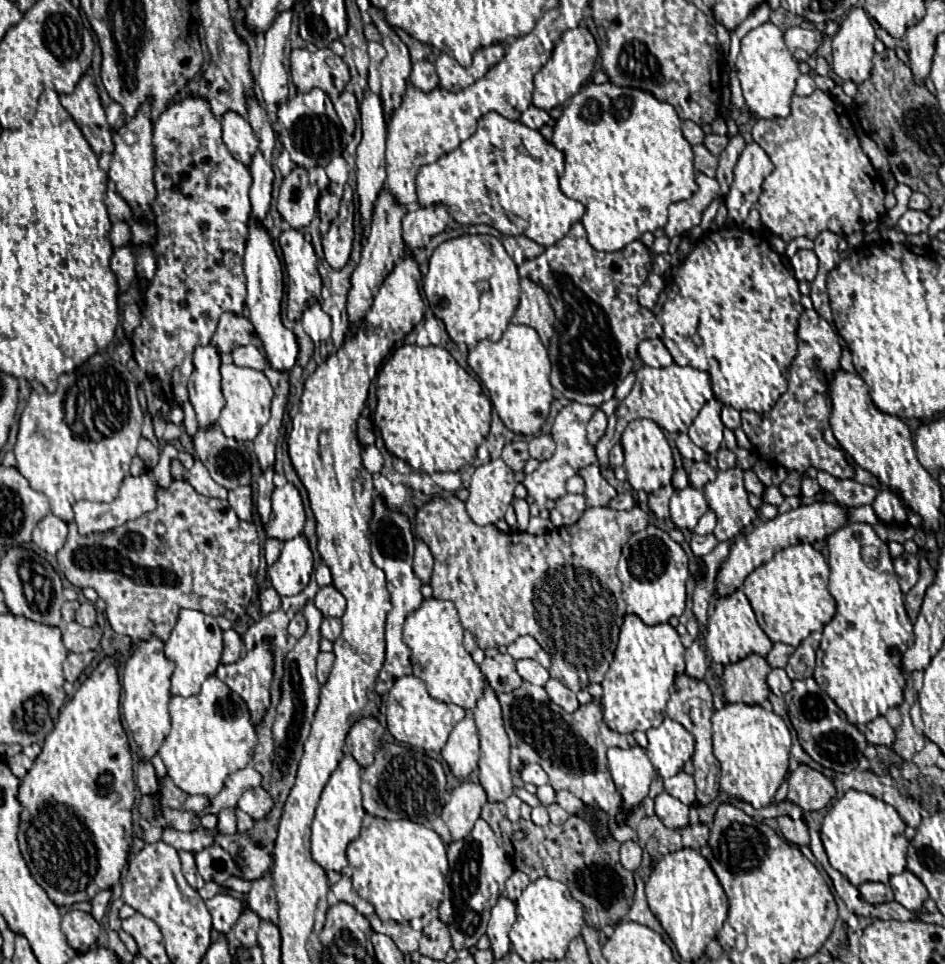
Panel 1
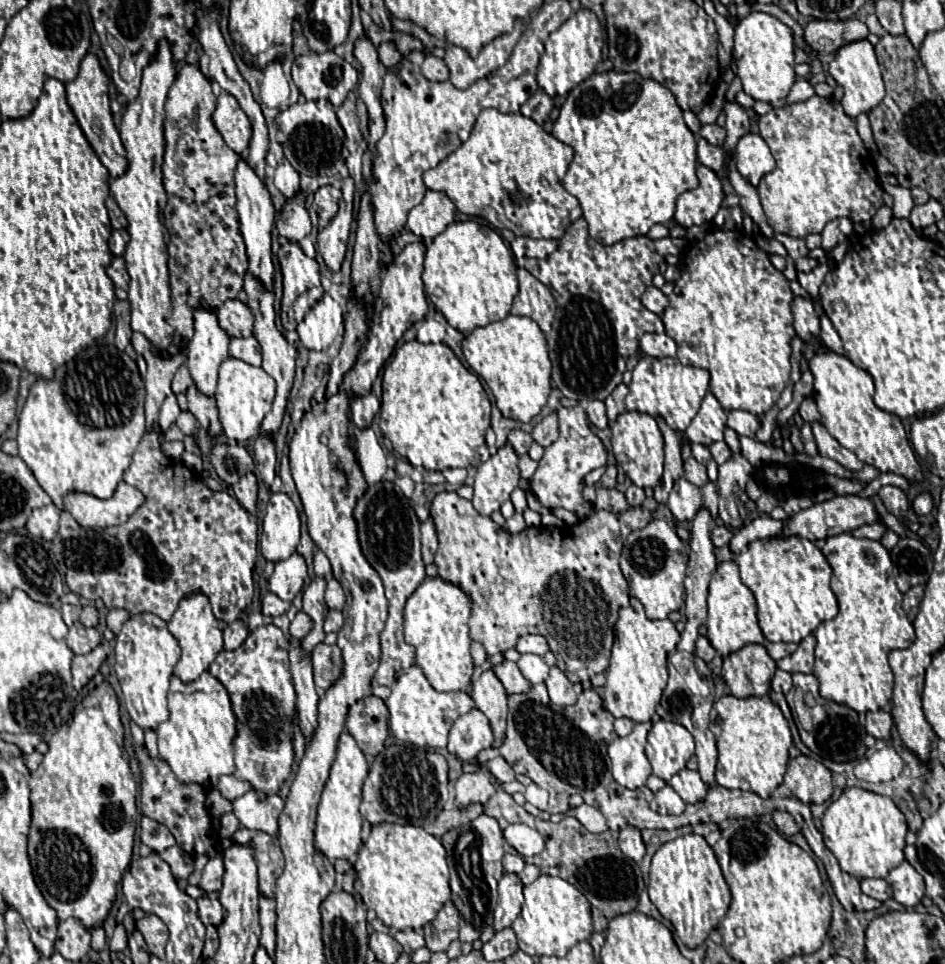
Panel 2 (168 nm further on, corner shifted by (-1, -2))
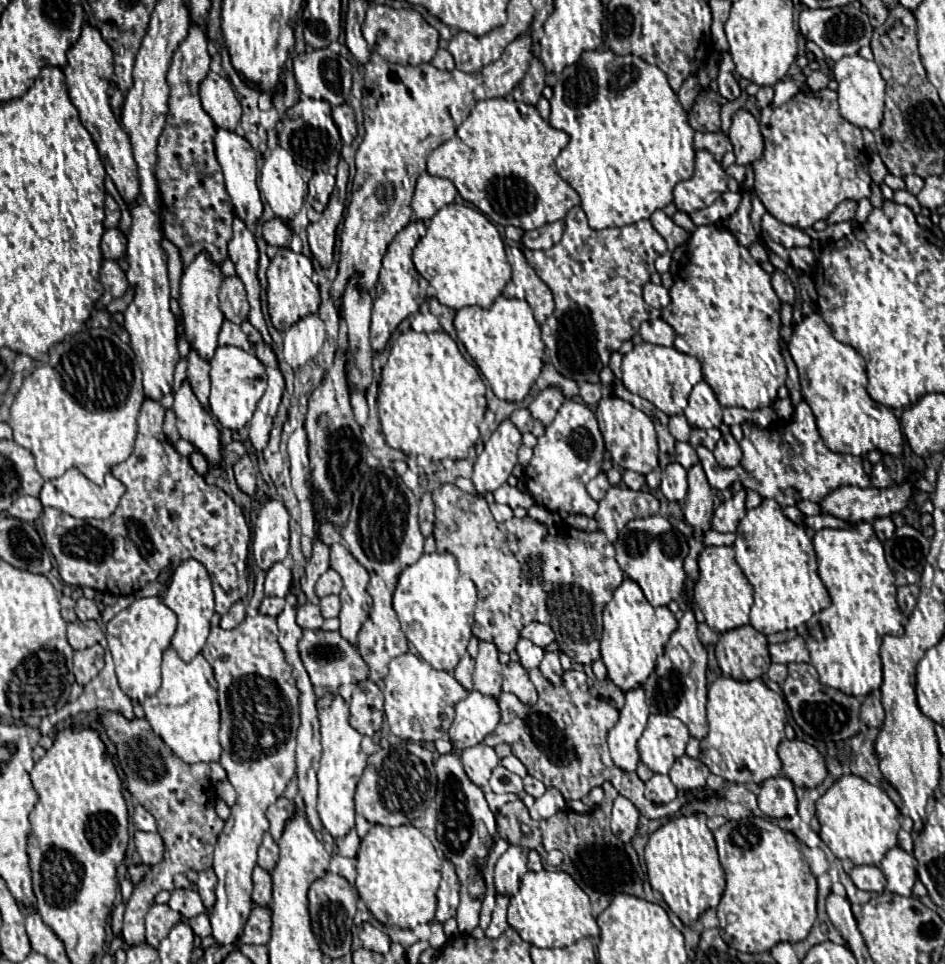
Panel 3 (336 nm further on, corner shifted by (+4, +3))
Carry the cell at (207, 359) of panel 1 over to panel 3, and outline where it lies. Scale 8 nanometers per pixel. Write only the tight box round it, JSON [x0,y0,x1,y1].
[179,253,223,361]

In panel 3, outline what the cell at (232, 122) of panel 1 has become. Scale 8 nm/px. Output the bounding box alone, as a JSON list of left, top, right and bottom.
[201,73,241,131]

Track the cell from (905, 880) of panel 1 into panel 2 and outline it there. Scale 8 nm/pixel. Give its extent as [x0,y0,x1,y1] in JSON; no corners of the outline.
[886,860,924,908]

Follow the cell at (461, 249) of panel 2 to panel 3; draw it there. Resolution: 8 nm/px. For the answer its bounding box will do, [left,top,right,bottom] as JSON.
[413,203,511,311]

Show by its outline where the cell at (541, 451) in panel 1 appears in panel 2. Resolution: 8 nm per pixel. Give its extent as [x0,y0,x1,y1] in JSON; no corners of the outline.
[532,412,558,448]

